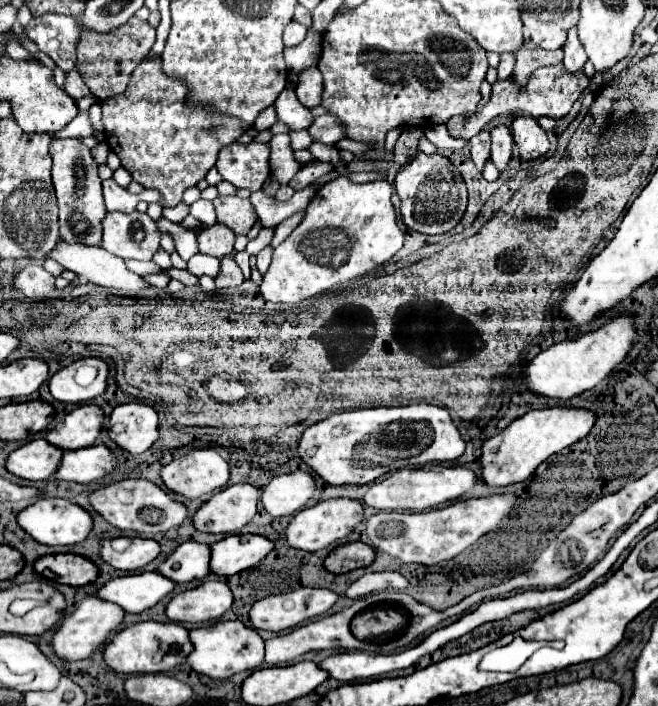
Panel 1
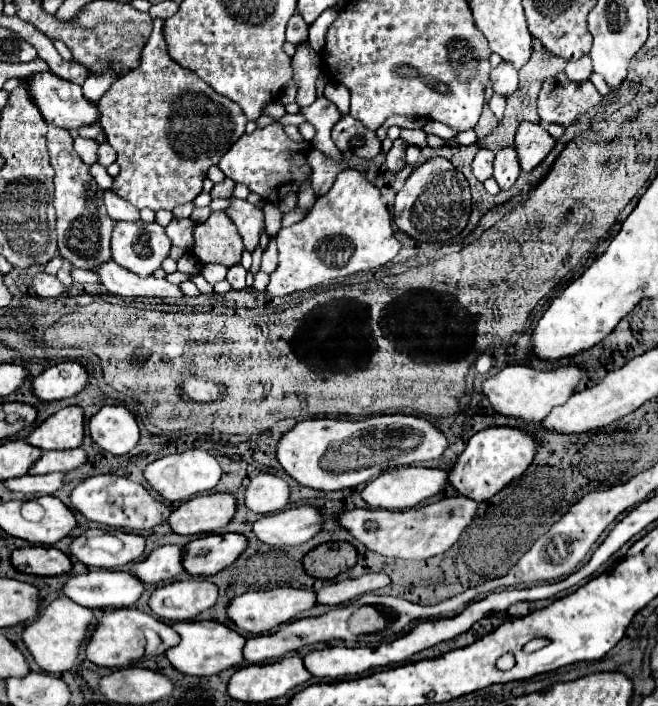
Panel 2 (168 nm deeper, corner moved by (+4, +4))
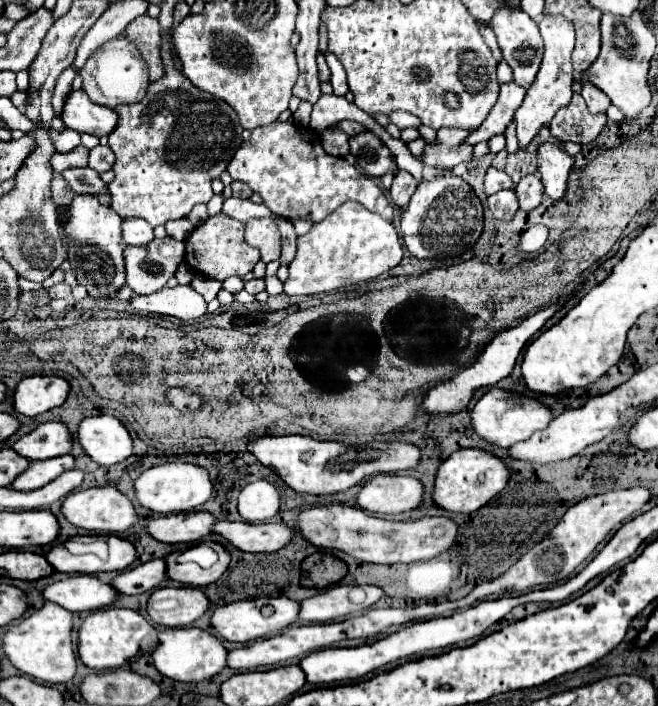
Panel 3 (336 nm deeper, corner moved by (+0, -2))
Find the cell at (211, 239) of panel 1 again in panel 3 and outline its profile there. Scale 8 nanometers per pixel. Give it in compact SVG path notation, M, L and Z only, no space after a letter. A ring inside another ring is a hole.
M217 213L195 227L195 231L185 239L185 263L195 269L199 275L213 277L217 281L225 281L227 277L245 277L253 271L253 267L259 261L259 251L255 247L249 247L243 239L245 223L231 219L225 213Z

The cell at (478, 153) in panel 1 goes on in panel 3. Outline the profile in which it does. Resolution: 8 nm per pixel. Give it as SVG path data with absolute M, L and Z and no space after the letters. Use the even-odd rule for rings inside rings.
M491 167L485 175L485 193L493 195L501 189L513 189L513 181L505 171L499 171L499 169Z

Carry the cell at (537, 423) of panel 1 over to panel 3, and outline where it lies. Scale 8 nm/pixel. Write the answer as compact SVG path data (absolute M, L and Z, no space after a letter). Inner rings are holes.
M459 449L451 453L437 469L435 487L433 487L433 503L445 511L453 513L473 513L487 505L509 479L509 467L503 459L485 453L481 449Z

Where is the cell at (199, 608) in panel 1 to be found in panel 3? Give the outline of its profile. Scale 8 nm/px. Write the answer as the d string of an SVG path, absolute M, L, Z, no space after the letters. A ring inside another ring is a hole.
M193 587L155 589L147 601L149 617L161 627L187 627L209 607L203 591Z

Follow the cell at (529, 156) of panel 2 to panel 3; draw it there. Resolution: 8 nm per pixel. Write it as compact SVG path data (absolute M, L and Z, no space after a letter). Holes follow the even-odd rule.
M543 143L537 151L537 157L541 181L545 185L545 195L555 201L561 201L567 191L569 173L575 167L575 159L553 143Z

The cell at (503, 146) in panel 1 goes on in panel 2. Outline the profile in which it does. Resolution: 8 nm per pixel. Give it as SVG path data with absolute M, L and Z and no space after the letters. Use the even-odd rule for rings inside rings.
M501 147L495 153L495 161L493 161L493 177L499 183L499 187L509 189L515 183L519 171L521 171L521 167L519 167L515 149L513 147Z

